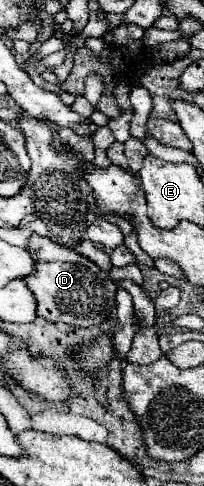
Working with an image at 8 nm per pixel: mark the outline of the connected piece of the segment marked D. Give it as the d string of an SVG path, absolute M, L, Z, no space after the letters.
M32 233L28 239L28 251L34 259L34 273L24 277L24 283L38 301L38 315L50 323L66 323L72 327L90 327L104 321L114 305L116 285L112 279L88 257L64 247L50 237Z

